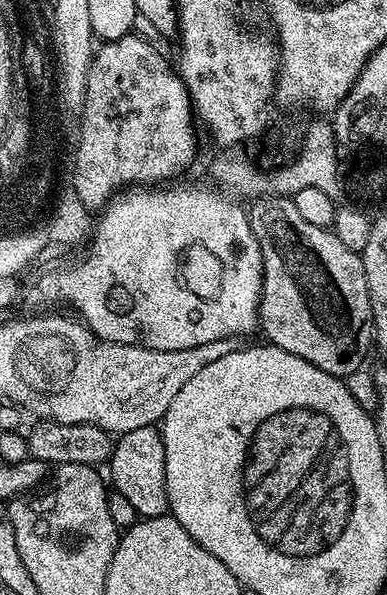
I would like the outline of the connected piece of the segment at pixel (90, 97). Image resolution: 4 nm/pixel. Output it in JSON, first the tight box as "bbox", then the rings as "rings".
{"bbox":[71,33,196,209],"rings":[[[137,33],[109,39],[92,57],[88,74],[83,119],[78,124],[80,144],[74,155],[80,158],[80,167],[71,164],[71,190],[89,209],[100,209],[117,193],[133,185],[160,185],[171,175],[180,175],[196,159],[196,127],[192,98],[184,88],[179,74],[168,68],[164,55],[152,43],[147,43]]]}

